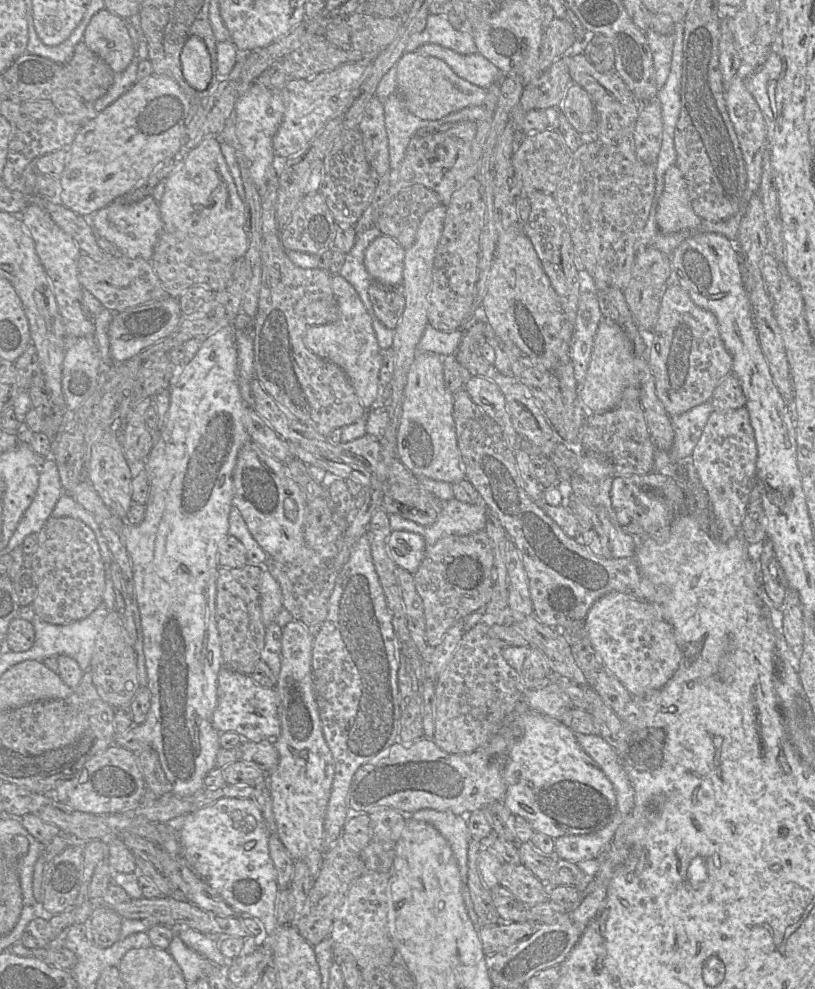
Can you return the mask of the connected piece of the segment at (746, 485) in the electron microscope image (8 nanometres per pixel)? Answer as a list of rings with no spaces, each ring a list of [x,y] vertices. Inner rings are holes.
[[[747,408],[713,410],[692,455],[697,479],[707,495],[717,519],[719,537],[729,540],[740,530],[749,502],[750,493],[757,481],[757,445]]]

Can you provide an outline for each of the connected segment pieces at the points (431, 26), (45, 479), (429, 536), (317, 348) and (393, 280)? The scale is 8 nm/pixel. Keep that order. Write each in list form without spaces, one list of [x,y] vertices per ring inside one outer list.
[[[429,14],[424,30],[409,38],[404,53],[415,52],[423,44],[437,44],[463,55],[478,52],[472,33],[454,29],[445,15]]]
[[[52,457],[45,458],[36,494],[11,537],[4,551],[6,553],[11,553],[16,547],[21,546],[28,535],[40,532],[63,494],[57,464]]]
[[[456,498],[442,501],[442,508],[436,521],[430,526],[422,526],[396,514],[389,514],[389,524],[392,531],[409,531],[424,538],[426,549],[433,546],[439,539],[448,535],[468,535],[485,529],[487,506],[484,503],[468,504]]]
[[[332,275],[331,286],[338,304],[339,318],[325,325],[310,326],[303,336],[307,348],[316,355],[338,365],[353,385],[365,409],[371,409],[379,390],[382,364],[372,319],[354,287],[341,275]]]
[[[381,234],[365,250],[364,264],[370,276],[386,286],[399,286],[403,279],[405,248]]]

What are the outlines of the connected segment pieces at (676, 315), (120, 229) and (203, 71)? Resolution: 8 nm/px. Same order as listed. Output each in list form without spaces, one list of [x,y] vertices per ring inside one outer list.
[[[678,283],[669,284],[665,289],[653,332],[645,335],[649,340],[649,362],[655,378],[656,392],[670,417],[710,401],[717,384],[731,373],[732,356],[720,337],[715,316],[697,306]]]
[[[150,195],[134,204],[112,202],[106,207],[95,211],[91,215],[83,217],[89,217],[89,225],[92,227],[96,236],[107,239],[117,247],[120,255],[132,259],[143,258],[144,260],[150,261],[159,234],[163,229],[163,223],[159,215],[159,204]]]
[[[191,36],[180,54],[181,70],[187,83],[196,91],[204,91],[212,81],[210,54],[204,41]]]

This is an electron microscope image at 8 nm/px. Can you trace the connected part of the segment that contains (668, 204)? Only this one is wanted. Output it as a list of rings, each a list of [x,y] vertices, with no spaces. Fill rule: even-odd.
[[[676,164],[670,166],[664,175],[664,188],[658,200],[656,223],[665,233],[674,233],[685,230],[697,230],[702,219],[698,217],[691,205],[686,181]]]

